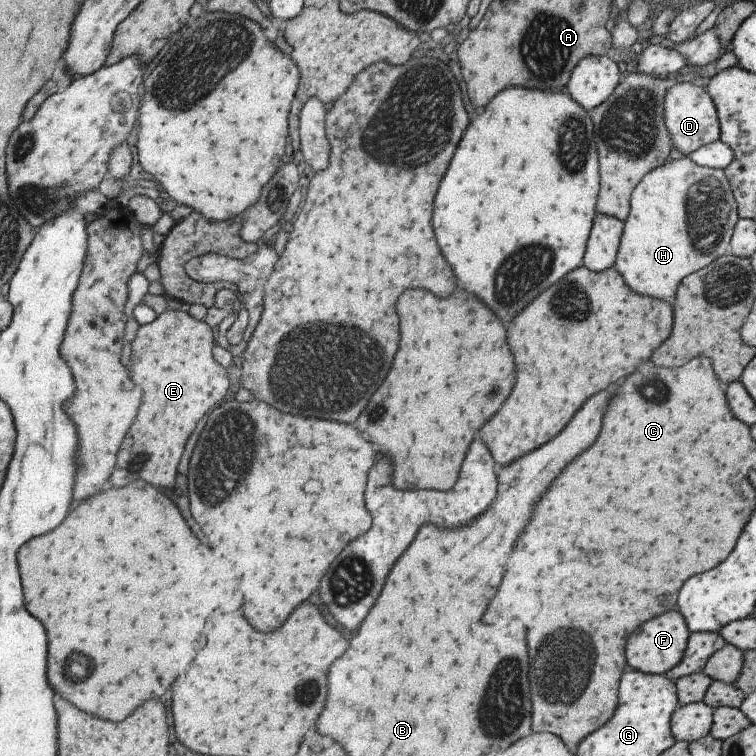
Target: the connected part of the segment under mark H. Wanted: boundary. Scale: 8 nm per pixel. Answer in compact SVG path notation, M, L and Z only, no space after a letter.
M688 155L665 161L661 166L647 172L631 191L629 210L622 221L615 269L621 272L621 278L631 292L671 300L681 278L707 267L718 256L730 254L729 241L737 220L736 202L724 171L697 166L689 160Z

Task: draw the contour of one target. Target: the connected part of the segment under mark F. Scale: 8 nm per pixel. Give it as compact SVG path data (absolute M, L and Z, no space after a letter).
M665 612L653 620L645 622L637 632L633 632L633 636L629 636L629 640L625 644L627 668L645 674L664 675L681 660L689 635L687 625L679 612Z

